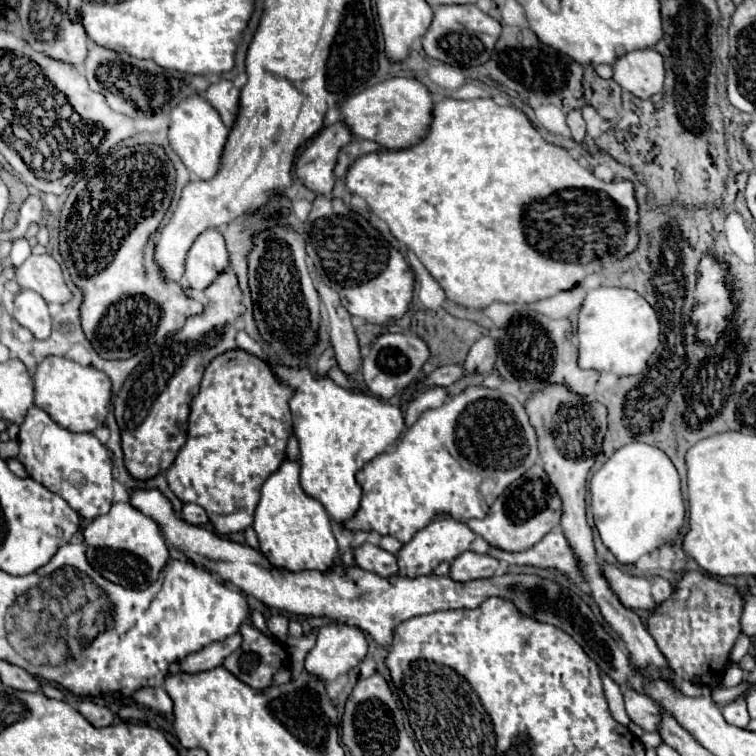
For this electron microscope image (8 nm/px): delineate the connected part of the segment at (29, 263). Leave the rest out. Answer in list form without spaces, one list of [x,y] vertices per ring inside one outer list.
[[[31,255],[17,267],[17,283],[23,289],[39,293],[47,303],[63,305],[73,299],[73,293],[63,279],[63,271],[51,255]]]

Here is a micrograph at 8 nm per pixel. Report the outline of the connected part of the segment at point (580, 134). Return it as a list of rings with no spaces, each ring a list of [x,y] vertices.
[[[573,109],[567,115],[567,125],[571,129],[571,137],[575,141],[583,141],[585,139],[585,121],[581,117],[581,109]]]

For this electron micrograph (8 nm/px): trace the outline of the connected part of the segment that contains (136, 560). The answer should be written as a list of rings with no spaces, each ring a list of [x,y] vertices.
[[[113,503],[109,513],[95,517],[83,529],[83,539],[87,545],[89,565],[107,581],[135,591],[147,589],[155,583],[169,559],[169,551],[157,523],[129,503]]]

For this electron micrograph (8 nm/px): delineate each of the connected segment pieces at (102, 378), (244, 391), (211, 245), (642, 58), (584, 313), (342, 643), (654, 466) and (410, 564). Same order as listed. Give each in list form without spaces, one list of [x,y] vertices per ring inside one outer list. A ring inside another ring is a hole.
[[[45,357],[35,371],[35,405],[51,415],[51,419],[75,433],[93,433],[105,425],[111,401],[111,381],[109,377],[95,369],[83,367],[65,357]]]
[[[241,349],[215,357],[205,369],[199,393],[191,401],[187,441],[179,449],[171,467],[165,471],[165,477],[173,493],[183,503],[197,503],[207,511],[209,521],[219,535],[245,531],[249,525],[253,525],[253,511],[261,497],[261,485],[273,471],[279,469],[281,461],[285,459],[291,421],[287,401],[291,395],[293,391],[277,381],[265,361]]]
[[[219,229],[203,231],[187,253],[185,279],[193,289],[205,289],[225,267],[229,265],[229,253]]]
[[[635,49],[615,61],[613,79],[635,97],[647,99],[663,89],[663,59],[653,49]]]
[[[599,287],[587,293],[579,311],[579,367],[607,371],[617,377],[639,375],[657,351],[661,329],[655,309],[633,289]]]
[[[331,623],[319,629],[317,643],[305,657],[305,671],[329,685],[361,663],[365,653],[367,641],[361,629]]]
[[[627,443],[617,449],[607,463],[591,477],[591,507],[601,541],[621,563],[637,559],[663,543],[677,539],[685,517],[681,485],[671,459],[647,443]]]
[[[437,517],[431,525],[427,525],[425,529],[421,529],[409,543],[405,543],[401,547],[401,551],[397,553],[397,567],[399,567],[399,577],[421,577],[421,575],[431,575],[433,569],[441,563],[449,563],[455,557],[459,557],[459,553],[469,549],[469,543],[473,541],[475,533],[471,529],[467,529],[467,525],[463,521],[455,521],[451,517]]]

